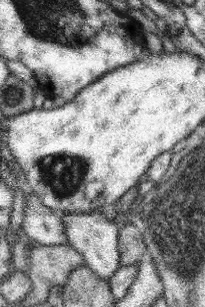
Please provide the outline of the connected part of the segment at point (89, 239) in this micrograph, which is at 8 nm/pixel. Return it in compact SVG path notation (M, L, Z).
M101 207L85 213L76 211L58 213L61 215L61 221L65 228L67 243L84 257L84 264L91 268L92 272L109 282L109 278L112 278L112 275L120 268L118 250L120 228L102 214Z

